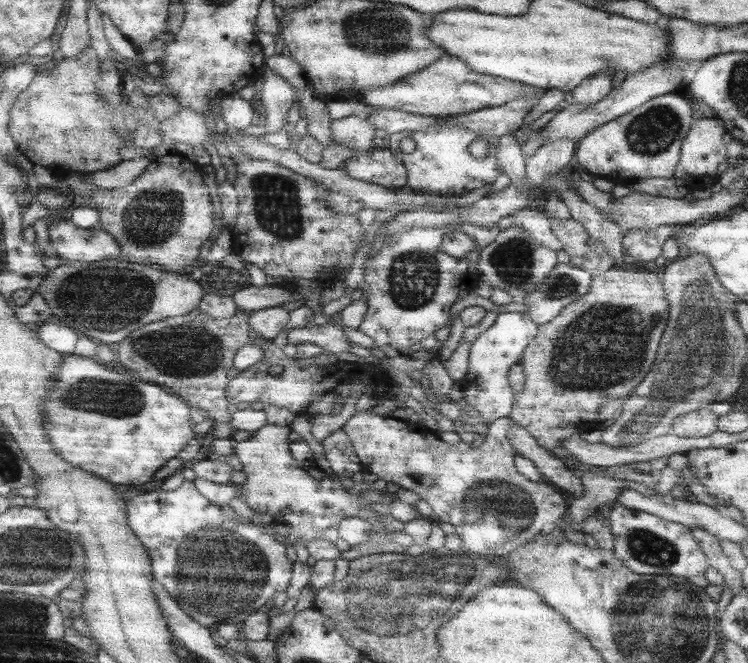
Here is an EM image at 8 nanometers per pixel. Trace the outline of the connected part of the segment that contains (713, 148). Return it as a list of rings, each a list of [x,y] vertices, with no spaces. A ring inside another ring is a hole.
[[[718,118],[694,119],[688,134],[681,144],[681,153],[673,177],[682,180],[691,190],[710,188],[719,182],[718,167],[726,158],[726,145],[722,137],[726,133],[723,122]]]

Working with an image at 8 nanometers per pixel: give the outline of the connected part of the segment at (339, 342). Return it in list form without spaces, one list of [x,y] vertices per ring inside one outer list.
[[[312,321],[303,328],[291,328],[288,334],[288,342],[294,345],[311,342],[321,346],[323,350],[333,352],[335,355],[352,350],[344,328],[329,322],[319,325]]]

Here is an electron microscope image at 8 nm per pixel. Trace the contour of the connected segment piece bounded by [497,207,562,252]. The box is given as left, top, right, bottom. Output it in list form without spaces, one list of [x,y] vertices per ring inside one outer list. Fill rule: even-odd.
[[[526,207],[517,210],[514,214],[501,218],[497,225],[500,230],[506,230],[517,224],[523,232],[533,238],[540,246],[556,252],[562,248],[561,242],[551,229],[551,220],[547,214],[534,208]]]

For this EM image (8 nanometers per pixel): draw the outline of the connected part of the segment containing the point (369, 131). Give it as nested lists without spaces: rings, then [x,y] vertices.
[[[349,116],[333,124],[334,138],[353,153],[372,152],[382,144],[376,137],[376,129],[368,116]]]

